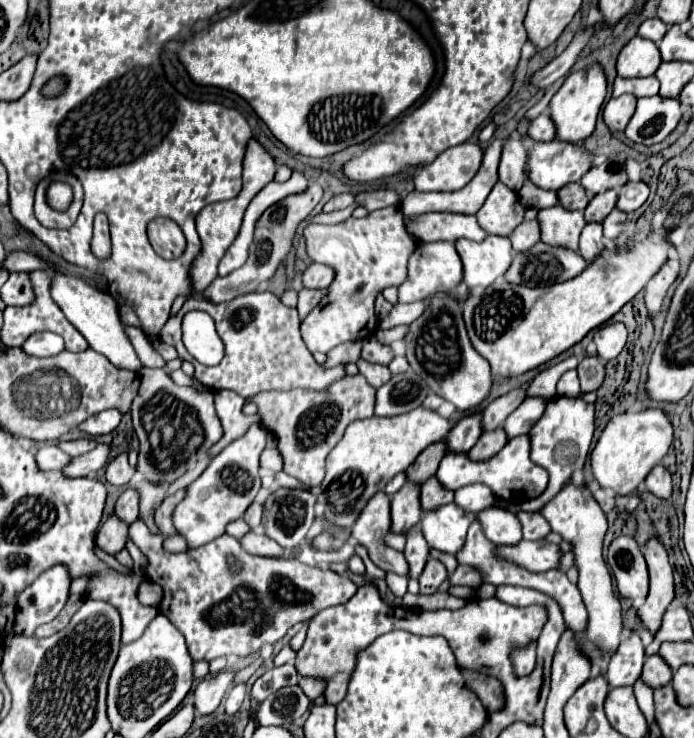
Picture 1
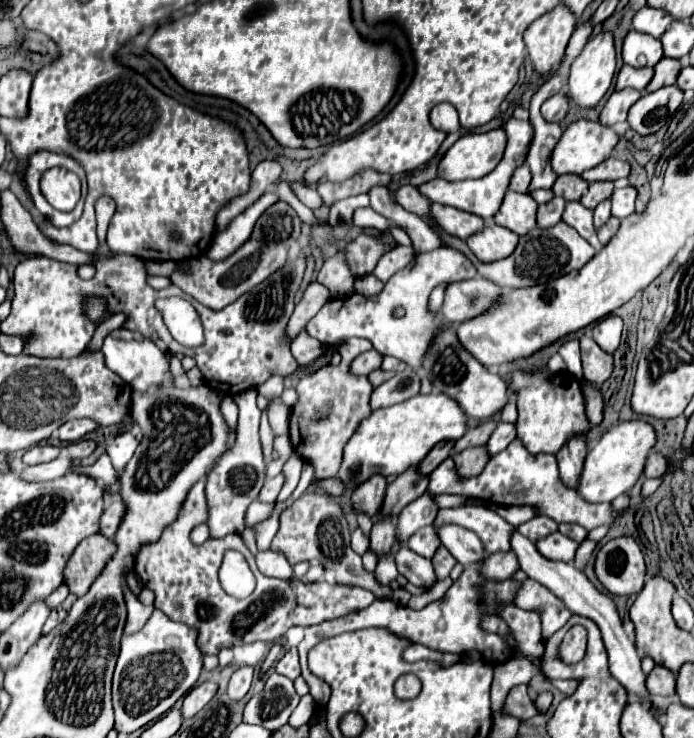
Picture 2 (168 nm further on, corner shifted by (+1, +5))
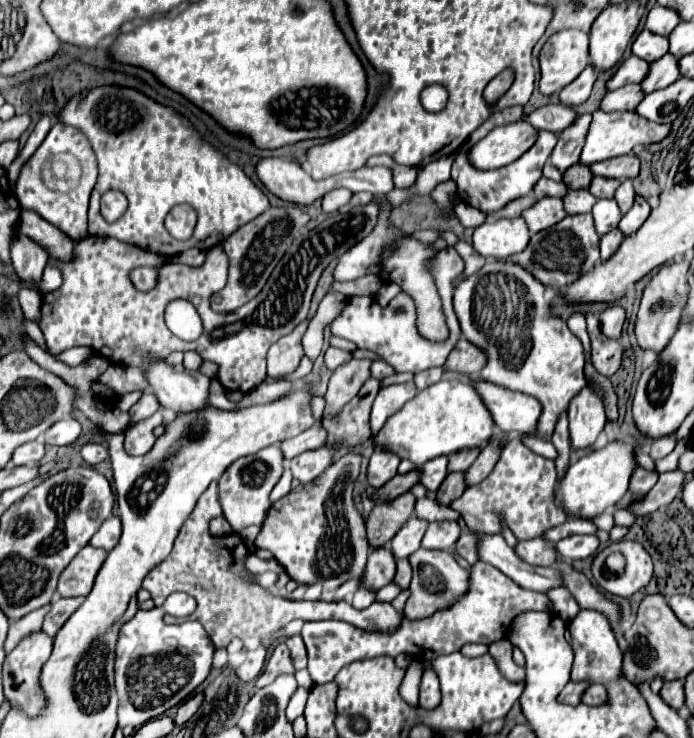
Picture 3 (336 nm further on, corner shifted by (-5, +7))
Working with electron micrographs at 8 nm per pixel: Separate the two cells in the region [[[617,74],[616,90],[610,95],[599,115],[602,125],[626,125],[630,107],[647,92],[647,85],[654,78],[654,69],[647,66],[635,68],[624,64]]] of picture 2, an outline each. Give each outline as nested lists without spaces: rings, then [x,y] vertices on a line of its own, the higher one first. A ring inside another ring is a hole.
[[[624,64],[617,74],[616,90],[631,88],[645,93],[647,92],[647,85],[654,78],[654,69],[647,66],[635,68]]]
[[[631,88],[615,90],[600,112],[600,123],[606,126],[618,127],[616,123],[626,125],[631,105],[643,95],[643,92]]]

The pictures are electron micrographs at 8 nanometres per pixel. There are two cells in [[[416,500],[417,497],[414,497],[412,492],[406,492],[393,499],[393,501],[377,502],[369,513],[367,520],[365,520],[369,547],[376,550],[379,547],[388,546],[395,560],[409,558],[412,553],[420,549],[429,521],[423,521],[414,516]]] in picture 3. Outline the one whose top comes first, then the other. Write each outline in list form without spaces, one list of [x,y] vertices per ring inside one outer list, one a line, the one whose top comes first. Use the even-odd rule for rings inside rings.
[[[406,492],[393,501],[377,502],[365,520],[369,547],[376,550],[388,546],[389,541],[413,515],[416,500],[412,492]]]
[[[411,515],[396,536],[389,541],[388,548],[391,550],[393,559],[409,558],[412,553],[420,549],[428,524],[429,521]]]

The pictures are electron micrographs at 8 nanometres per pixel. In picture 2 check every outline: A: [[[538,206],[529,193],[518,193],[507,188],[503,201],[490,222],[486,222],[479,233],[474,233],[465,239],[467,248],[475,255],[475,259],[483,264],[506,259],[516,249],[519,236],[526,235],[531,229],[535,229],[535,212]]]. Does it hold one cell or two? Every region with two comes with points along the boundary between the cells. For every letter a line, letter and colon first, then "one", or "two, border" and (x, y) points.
A: two, border (490, 222), (493, 221), (515, 232), (518, 236)

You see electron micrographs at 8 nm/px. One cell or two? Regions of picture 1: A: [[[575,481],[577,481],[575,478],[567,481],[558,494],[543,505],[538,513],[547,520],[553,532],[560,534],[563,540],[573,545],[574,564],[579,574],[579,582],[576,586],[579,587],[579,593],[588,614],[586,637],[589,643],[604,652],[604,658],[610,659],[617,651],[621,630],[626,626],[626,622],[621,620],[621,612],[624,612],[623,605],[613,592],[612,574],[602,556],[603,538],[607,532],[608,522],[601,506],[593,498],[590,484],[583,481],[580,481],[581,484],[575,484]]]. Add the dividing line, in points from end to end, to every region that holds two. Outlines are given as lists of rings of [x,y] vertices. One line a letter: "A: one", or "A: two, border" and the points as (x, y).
A: one

